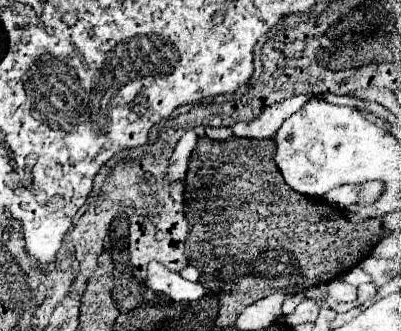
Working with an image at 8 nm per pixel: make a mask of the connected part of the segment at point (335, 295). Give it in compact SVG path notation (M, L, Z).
M334 280L326 284L328 295L339 302L356 302L358 290L356 286L348 284L344 280Z

